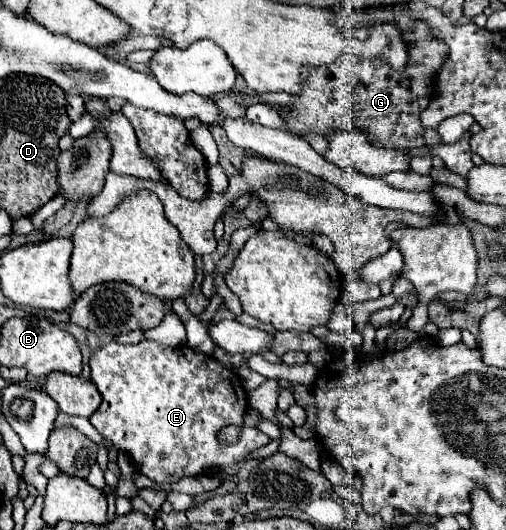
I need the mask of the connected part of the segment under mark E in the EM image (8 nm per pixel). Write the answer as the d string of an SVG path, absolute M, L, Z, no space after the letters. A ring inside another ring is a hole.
M110 341L90 357L92 383L102 395L102 405L90 417L92 427L108 441L112 441L120 451L128 455L134 463L136 471L146 475L158 485L176 483L182 477L208 475L218 469L230 467L246 459L254 449L270 443L270 437L262 433L258 427L248 427L244 423L246 413L246 393L236 375L236 385L232 383L232 373L220 365L214 357L194 353L192 349L180 347L164 347L154 341L140 341L138 345L122 345L118 341ZM234 425L240 427L236 443L222 443L218 439L220 429Z

